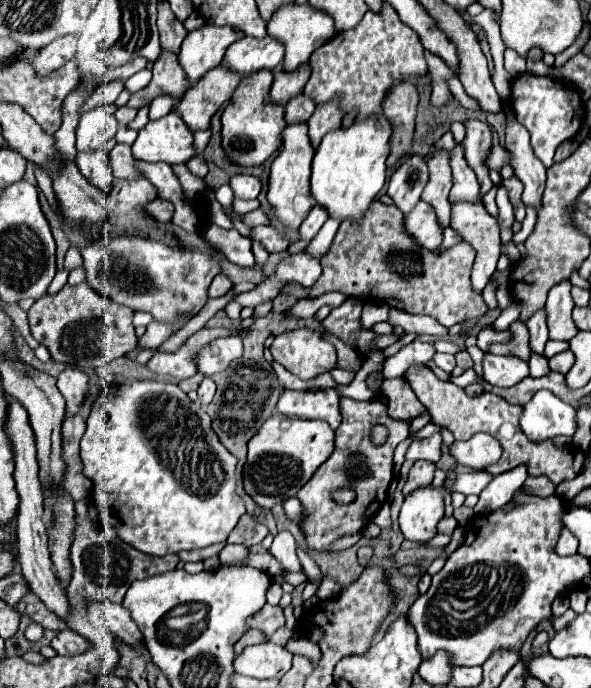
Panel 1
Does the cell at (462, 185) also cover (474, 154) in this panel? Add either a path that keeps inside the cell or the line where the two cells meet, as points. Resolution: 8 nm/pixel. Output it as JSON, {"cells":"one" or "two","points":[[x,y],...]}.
{"cells":"two","points":[[460,145],[463,147],[464,157],[467,161],[467,164],[475,171],[477,180],[479,181],[481,187],[482,195],[484,195]]}

